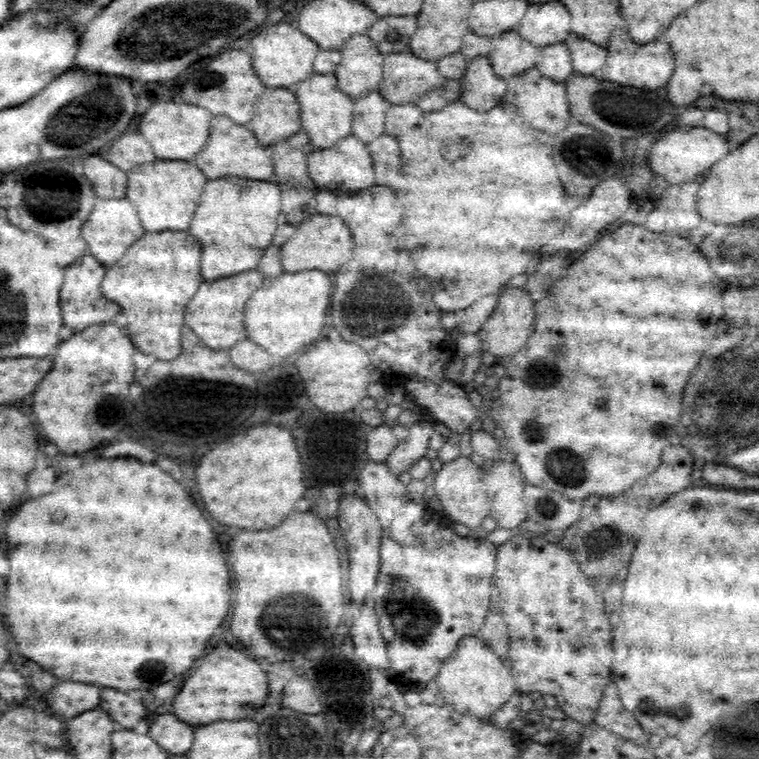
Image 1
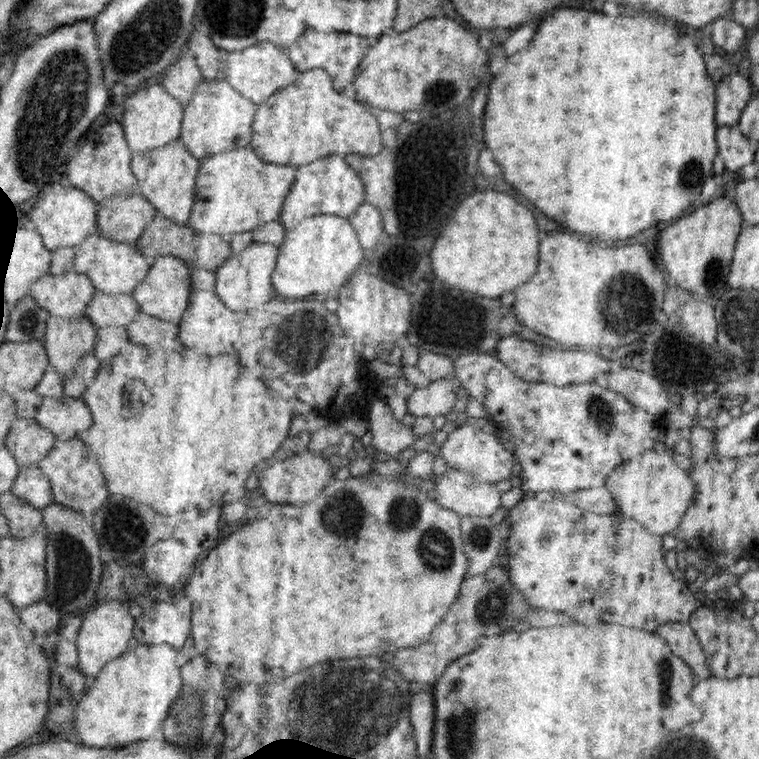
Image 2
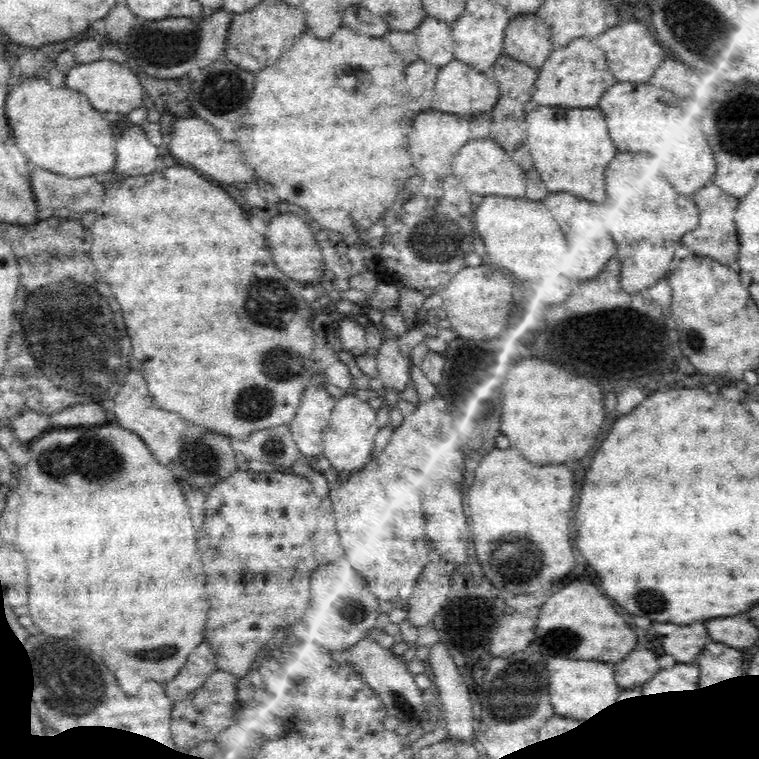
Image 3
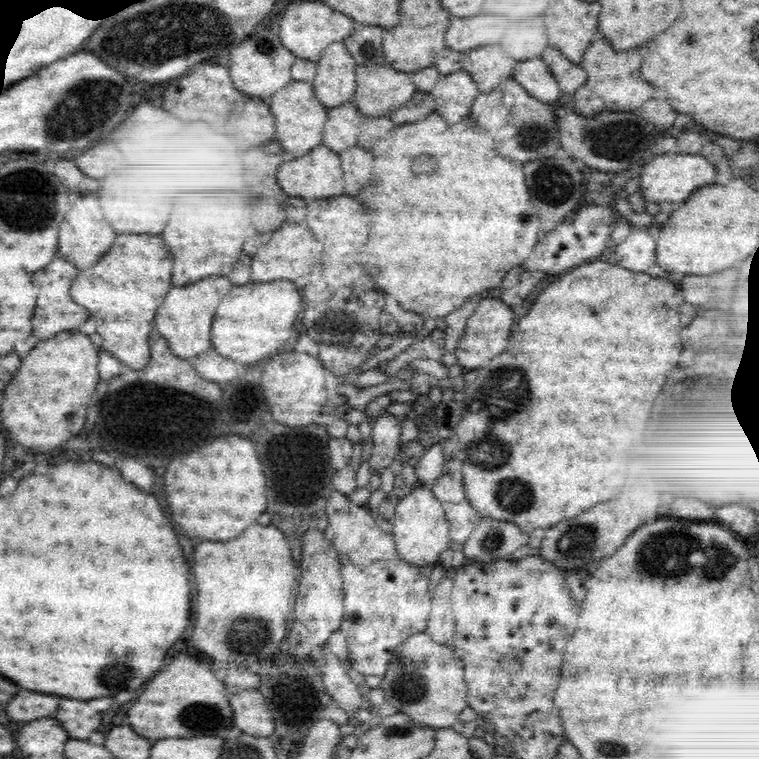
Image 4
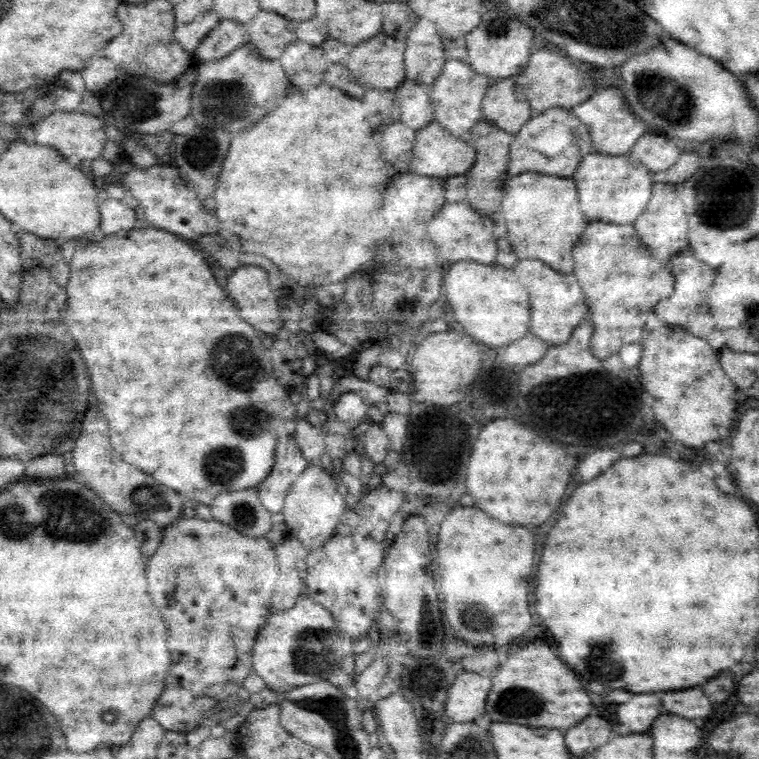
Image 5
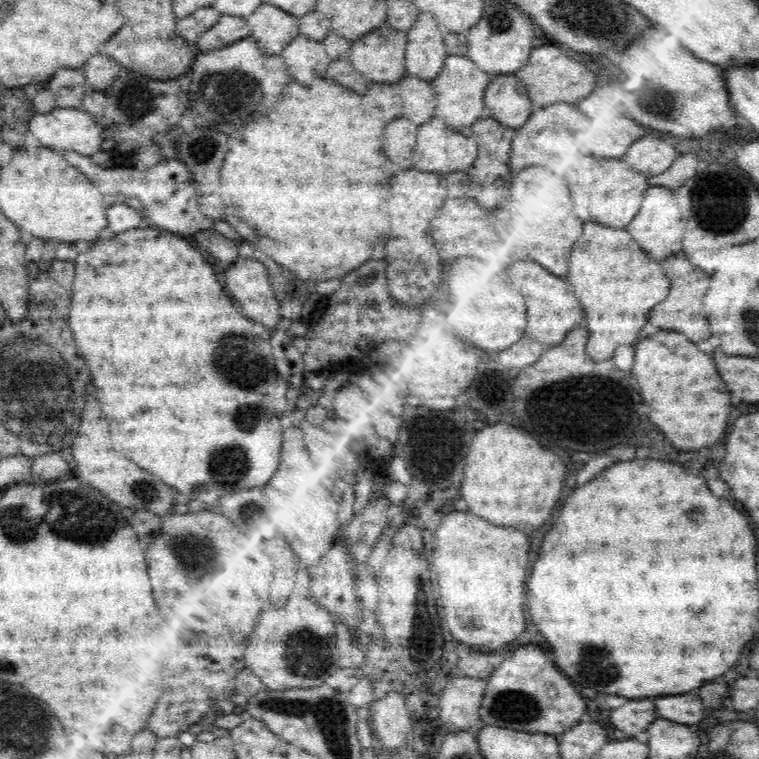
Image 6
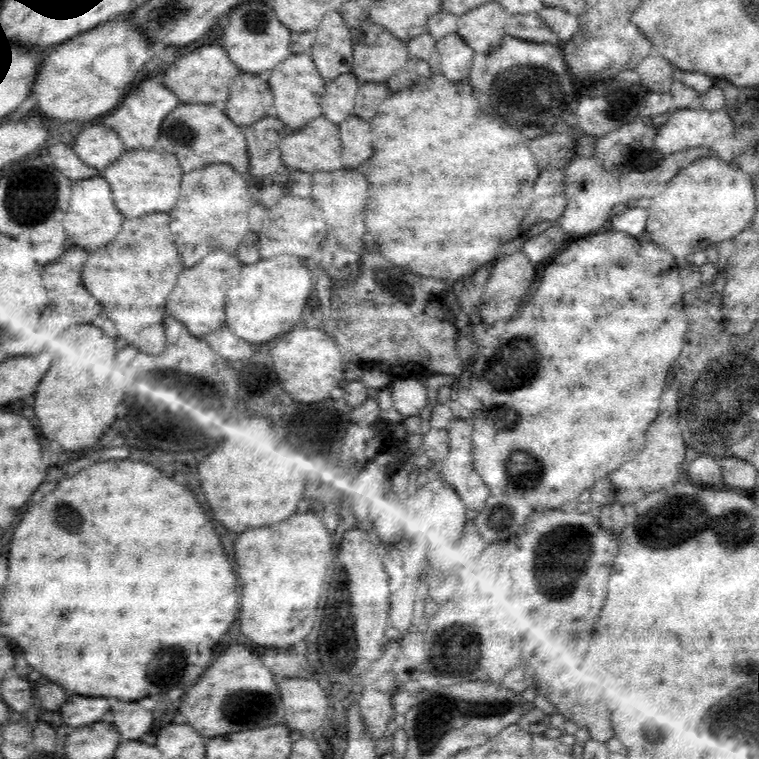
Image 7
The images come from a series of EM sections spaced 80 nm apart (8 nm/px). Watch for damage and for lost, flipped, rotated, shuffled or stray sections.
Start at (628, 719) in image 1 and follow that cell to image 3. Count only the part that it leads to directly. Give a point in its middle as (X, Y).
(199, 665)

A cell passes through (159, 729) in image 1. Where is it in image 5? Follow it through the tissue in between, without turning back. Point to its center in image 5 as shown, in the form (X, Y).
(584, 740)

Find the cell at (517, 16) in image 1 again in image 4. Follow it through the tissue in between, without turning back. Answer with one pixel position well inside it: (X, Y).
(464, 35)

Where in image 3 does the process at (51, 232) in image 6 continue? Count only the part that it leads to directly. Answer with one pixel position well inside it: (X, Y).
(55, 128)

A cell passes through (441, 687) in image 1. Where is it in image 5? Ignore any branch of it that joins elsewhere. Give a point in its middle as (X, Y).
(301, 646)

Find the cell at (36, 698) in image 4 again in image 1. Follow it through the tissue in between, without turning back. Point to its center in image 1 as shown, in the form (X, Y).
(69, 699)

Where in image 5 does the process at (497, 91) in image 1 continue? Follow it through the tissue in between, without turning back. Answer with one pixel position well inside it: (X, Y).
(303, 64)

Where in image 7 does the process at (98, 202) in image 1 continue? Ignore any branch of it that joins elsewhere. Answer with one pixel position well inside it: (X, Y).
(92, 221)

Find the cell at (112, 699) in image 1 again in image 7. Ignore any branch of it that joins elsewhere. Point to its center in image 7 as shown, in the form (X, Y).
(135, 722)

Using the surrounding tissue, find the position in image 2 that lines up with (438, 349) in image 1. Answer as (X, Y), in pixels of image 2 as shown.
(333, 408)

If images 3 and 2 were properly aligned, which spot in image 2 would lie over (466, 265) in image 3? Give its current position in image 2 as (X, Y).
(336, 316)

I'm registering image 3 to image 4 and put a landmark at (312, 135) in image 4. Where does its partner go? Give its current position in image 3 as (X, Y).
(464, 49)

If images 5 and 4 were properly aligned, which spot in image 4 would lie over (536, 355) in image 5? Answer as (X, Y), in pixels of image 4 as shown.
(206, 370)

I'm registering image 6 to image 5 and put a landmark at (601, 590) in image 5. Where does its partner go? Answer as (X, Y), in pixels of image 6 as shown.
(598, 594)

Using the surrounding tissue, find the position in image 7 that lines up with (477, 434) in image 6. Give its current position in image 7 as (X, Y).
(270, 428)

